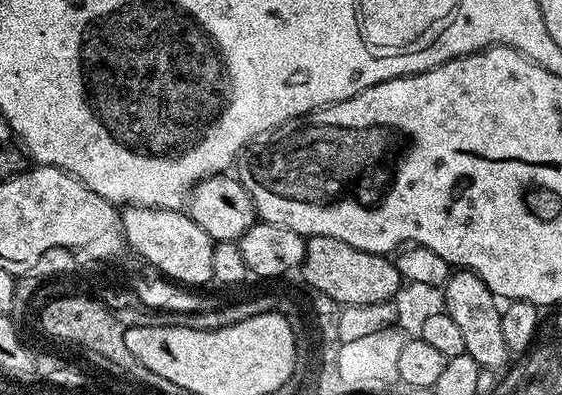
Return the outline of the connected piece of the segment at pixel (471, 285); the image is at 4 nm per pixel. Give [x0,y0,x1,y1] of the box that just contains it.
[442,268,510,371]

